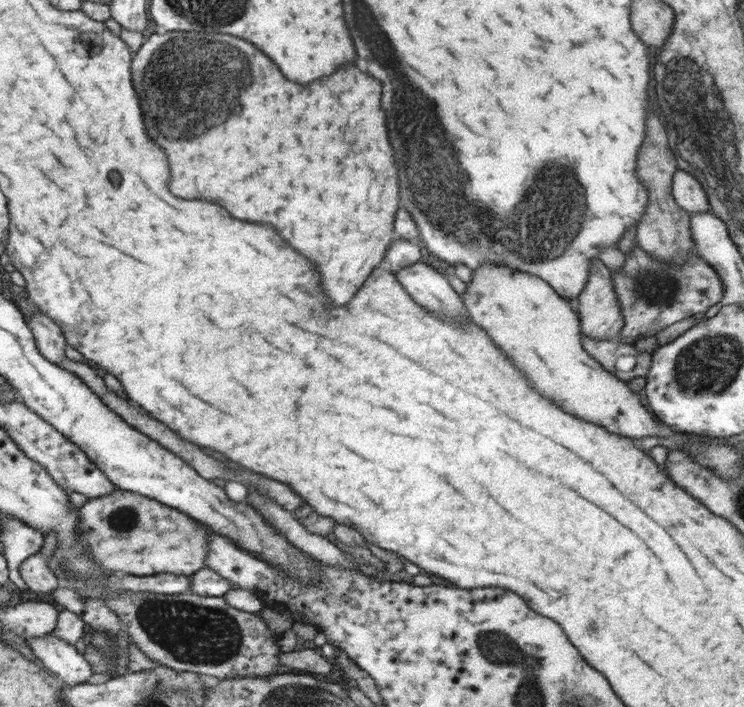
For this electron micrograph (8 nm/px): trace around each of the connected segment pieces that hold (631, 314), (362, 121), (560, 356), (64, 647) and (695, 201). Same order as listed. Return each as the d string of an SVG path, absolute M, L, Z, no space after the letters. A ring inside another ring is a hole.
M637 245L625 254L623 266L611 272L611 278L624 321L617 342L624 344L634 344L642 336L656 333L693 314L706 312L721 302L725 291L716 269L696 252L679 265L659 261Z
M159 31L152 34L142 44L140 50L133 55L131 72L138 98L140 98L140 106L142 106L142 112L144 112L146 132L168 154L168 164L170 164L168 188L170 188L170 192L180 196L180 198L186 198L186 200L194 200L194 198L214 200L216 204L224 206L232 216L236 216L240 220L272 224L278 230L278 234L284 240L288 240L288 244L292 248L296 248L300 254L304 254L306 258L316 262L318 272L322 276L324 292L328 294L330 300L336 300L336 302L332 302L332 306L344 306L356 294L356 290L362 286L362 282L385 258L386 251L395 238L394 218L396 218L396 210L400 208L398 206L400 204L398 168L396 168L394 150L392 150L390 140L388 140L386 116L384 116L384 110L380 106L380 96L382 96L380 80L358 70L356 64L344 64L344 68L338 68L334 72L334 76L326 76L324 80L316 80L316 84L302 86L302 84L286 80L280 74L280 70L276 68L276 64L268 56L264 56L258 48L254 48L250 42L240 40L236 36L228 36L228 34L206 34L202 32L196 34L193 31ZM184 88L192 88L192 98L184 94Z
M482 263L475 271L473 271L472 280L467 284L465 293L461 294L462 301L464 301L465 308L469 318L476 323L481 329L484 329L488 336L500 347L508 356L509 359L519 368L520 372L523 372L524 378L529 380L529 385L532 385L537 391L540 391L544 396L547 396L550 400L553 400L564 412L572 413L572 416L587 420L588 422L599 424L606 427L610 432L622 435L628 438L640 438L640 436L660 436L669 437L674 436L676 433L695 435L690 432L677 432L673 428L662 428L660 420L654 419L645 405L641 403L641 399L644 398L642 393L634 393L630 387L628 387L628 381L620 380L615 373L608 372L597 360L594 360L586 349L583 348L581 343L581 320L579 314L575 309L575 304L568 302L564 297L560 296L545 280L542 280L539 276L529 275L527 272L517 271L504 265L497 265L496 263Z
M53 633L26 638L26 641L40 664L52 670L64 686L79 685L92 678L94 672L84 656Z
M678 169L673 174L672 180L672 194L680 208L689 213L712 209L702 185L690 173Z

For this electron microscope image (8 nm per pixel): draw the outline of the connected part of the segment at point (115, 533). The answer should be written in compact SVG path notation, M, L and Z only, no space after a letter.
M119 489L100 498L88 499L78 509L83 518L83 542L87 542L96 562L112 573L140 577L158 574L190 576L205 568L207 528L159 500Z

